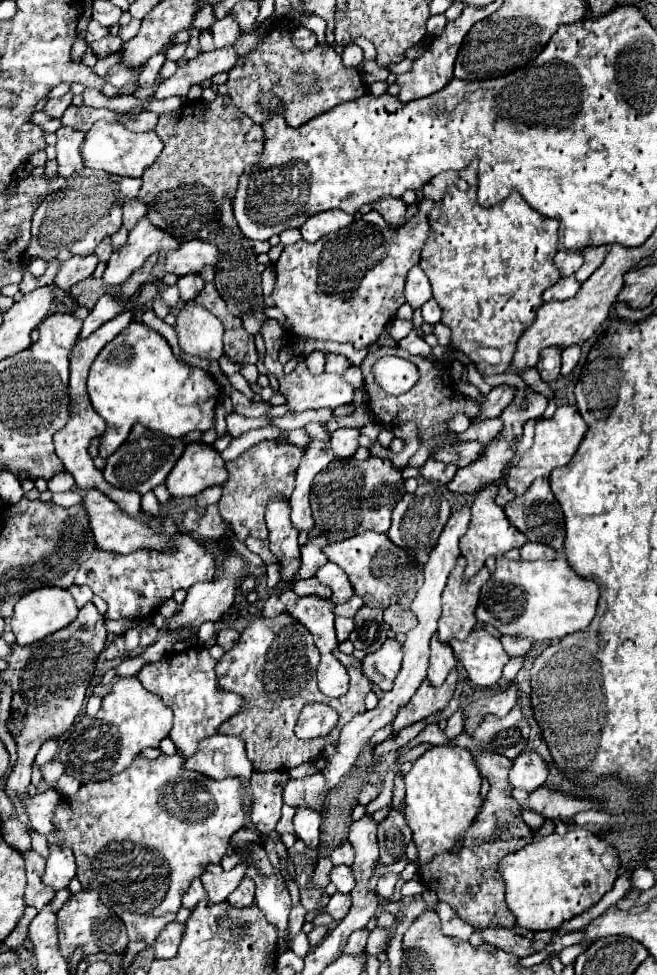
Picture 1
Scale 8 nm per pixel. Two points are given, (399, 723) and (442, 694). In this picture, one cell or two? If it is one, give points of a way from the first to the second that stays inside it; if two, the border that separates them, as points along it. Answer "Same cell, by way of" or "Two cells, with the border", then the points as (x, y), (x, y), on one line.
Same cell, by way of (412, 717)

